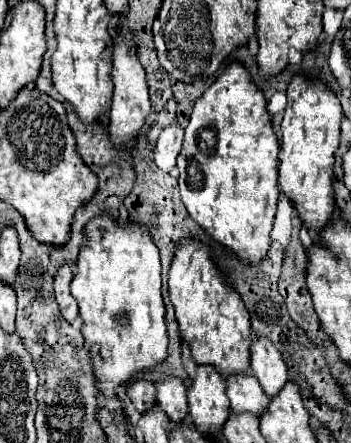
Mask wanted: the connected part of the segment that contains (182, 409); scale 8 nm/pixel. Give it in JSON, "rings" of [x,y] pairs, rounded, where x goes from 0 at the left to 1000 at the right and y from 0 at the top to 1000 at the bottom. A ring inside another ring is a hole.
{"rings":[[[473,856],[444,869],[450,883],[450,919],[496,950],[519,955],[536,941],[536,901],[530,874],[513,856]]]}

